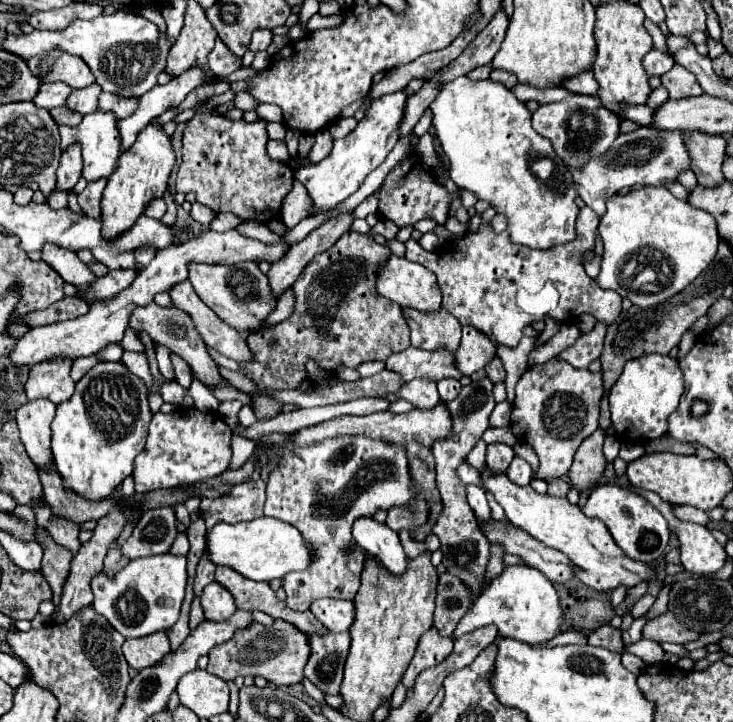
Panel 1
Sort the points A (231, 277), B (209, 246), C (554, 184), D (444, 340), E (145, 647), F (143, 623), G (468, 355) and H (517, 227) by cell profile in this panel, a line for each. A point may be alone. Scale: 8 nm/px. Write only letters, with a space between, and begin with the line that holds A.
A
B
C H
D
E
F
G

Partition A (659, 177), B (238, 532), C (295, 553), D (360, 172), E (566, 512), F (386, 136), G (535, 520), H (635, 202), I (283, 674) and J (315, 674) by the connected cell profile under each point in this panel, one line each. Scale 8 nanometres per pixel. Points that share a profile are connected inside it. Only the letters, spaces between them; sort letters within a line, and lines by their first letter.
A
B C
D F
E G
H
I
J

